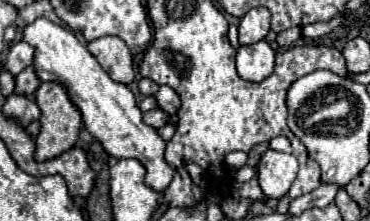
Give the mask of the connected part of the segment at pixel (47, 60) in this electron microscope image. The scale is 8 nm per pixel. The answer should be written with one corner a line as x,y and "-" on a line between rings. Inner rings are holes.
37,17
33,23
27,23
21,31
21,41
33,45
35,49
35,57
33,57
33,69
39,77
39,81
57,81
59,85
65,87
71,103
79,109
81,117
83,117
83,125
85,129
103,145
103,149
113,155
113,157
135,157
137,161
141,161
141,165
147,169
145,173
145,185
155,189
155,191
165,191
173,179
173,167
165,161
165,139
161,139
161,135
157,133
157,129
149,127
143,123
143,113
135,103
133,93
129,91
127,85
115,83
111,81
111,77
101,69
101,65
97,63
97,59
87,51
87,47
83,47
77,37
73,35
73,31
51,23
45,17

